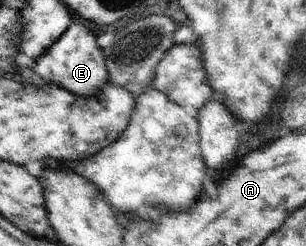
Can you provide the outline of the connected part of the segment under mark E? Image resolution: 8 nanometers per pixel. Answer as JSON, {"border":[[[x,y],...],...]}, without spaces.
{"border":[[[80,21],[72,22],[69,28],[36,61],[34,71],[48,83],[54,83],[71,94],[83,98],[97,96],[109,84],[109,73],[105,64],[103,49],[96,44],[96,36],[88,31]]]}

